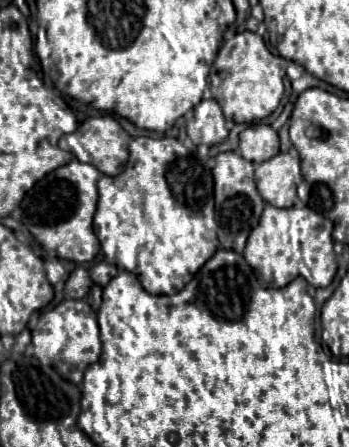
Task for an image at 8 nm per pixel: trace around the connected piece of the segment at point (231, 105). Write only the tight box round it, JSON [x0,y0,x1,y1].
[209,31,287,123]

